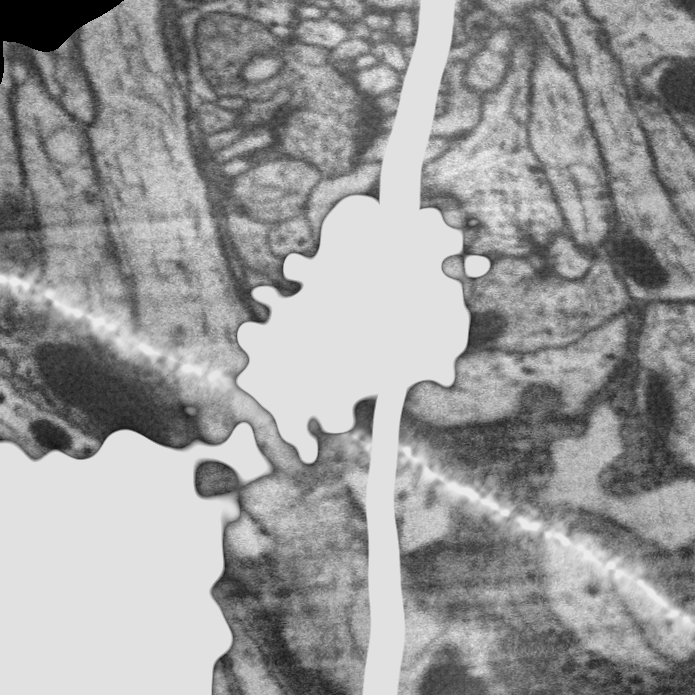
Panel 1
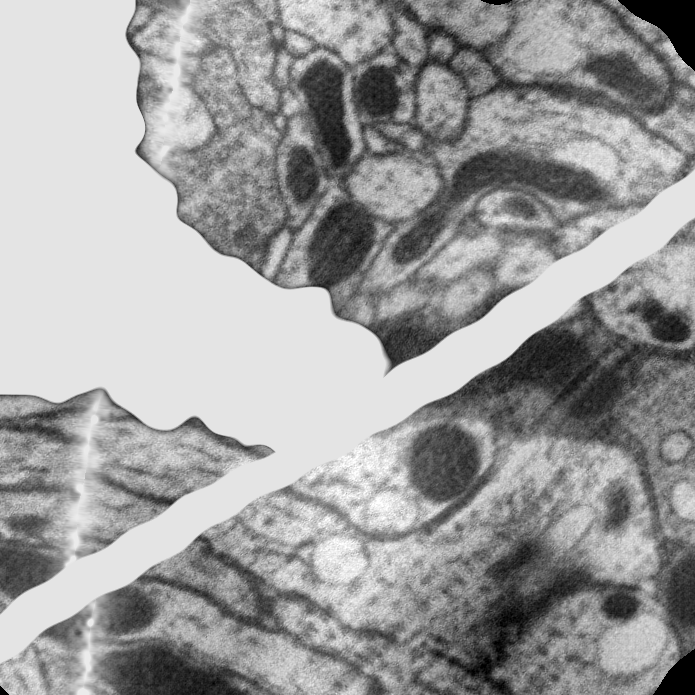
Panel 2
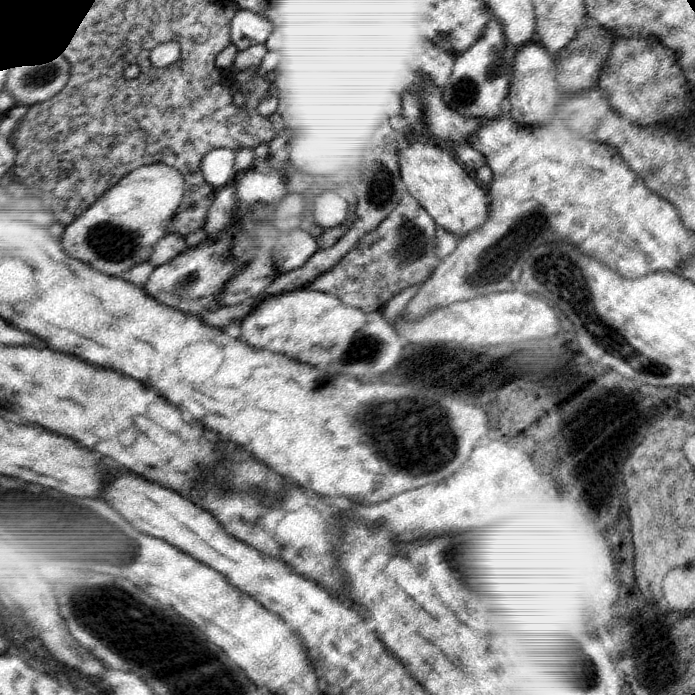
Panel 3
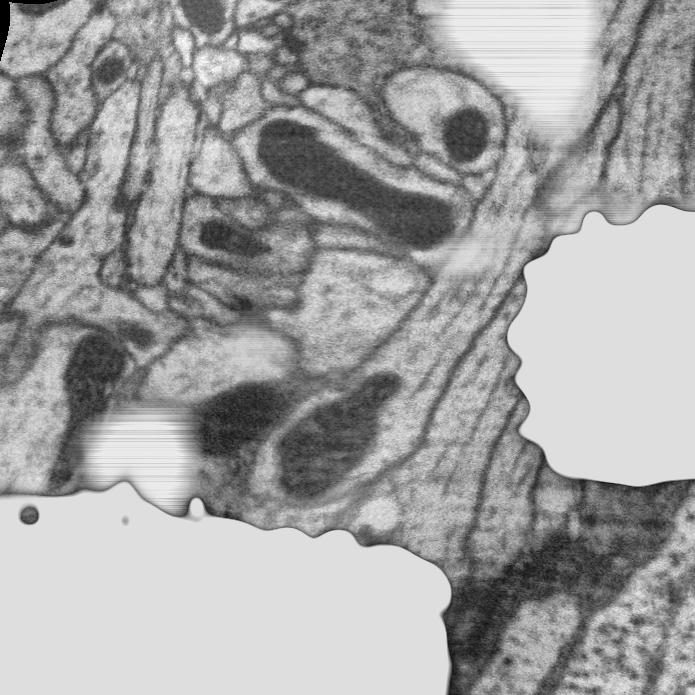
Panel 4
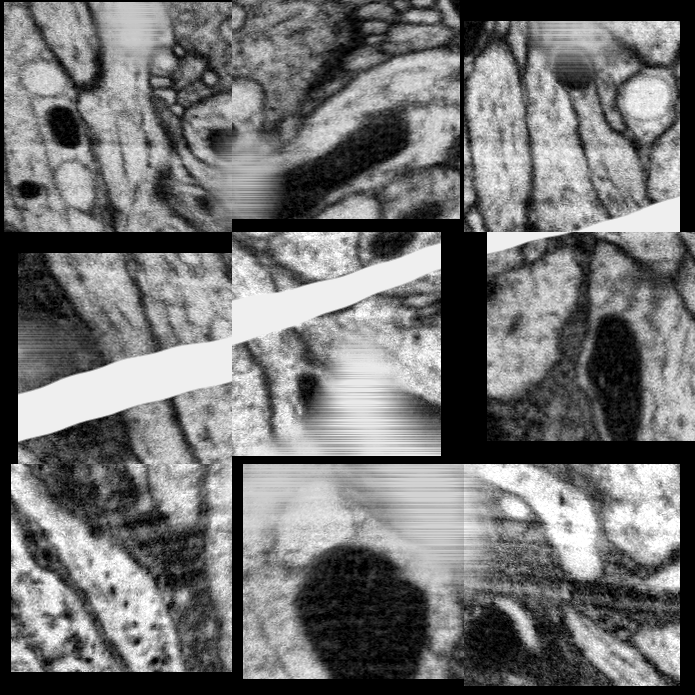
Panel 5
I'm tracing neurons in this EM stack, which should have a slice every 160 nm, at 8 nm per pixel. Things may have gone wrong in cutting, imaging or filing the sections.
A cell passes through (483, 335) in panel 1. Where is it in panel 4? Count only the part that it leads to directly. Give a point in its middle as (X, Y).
(201, 229)

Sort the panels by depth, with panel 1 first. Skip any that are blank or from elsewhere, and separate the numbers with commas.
1, 5, 4, 3, 2

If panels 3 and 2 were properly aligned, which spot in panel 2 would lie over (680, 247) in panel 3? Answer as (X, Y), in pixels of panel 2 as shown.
(648, 156)

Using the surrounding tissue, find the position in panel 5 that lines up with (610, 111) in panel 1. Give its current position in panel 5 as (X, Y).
(539, 61)

